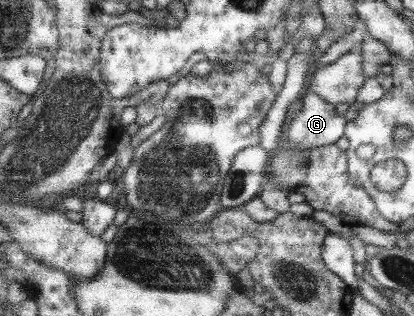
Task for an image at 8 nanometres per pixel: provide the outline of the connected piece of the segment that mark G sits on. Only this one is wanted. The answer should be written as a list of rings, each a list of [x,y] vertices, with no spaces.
[[[309,90],[303,91],[299,112],[293,115],[293,119],[287,123],[287,127],[281,130],[281,139],[294,150],[306,150],[320,145],[334,144],[342,136],[346,121],[343,115],[339,116],[333,110],[333,106],[325,103],[321,97]]]

